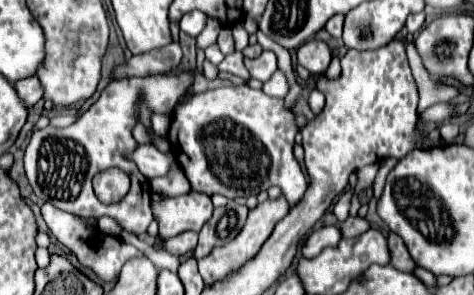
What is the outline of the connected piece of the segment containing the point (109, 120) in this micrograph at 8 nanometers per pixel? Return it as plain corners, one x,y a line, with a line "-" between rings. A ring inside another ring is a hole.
192,70
110,82
102,90
100,98
78,118
78,122
66,128
46,126
42,130
34,130
24,152
24,170
34,194
42,202
50,202
52,206
64,212
96,220
100,216
112,216
122,224
126,232
146,232
148,224
152,222
150,184
148,178
140,170
136,170
138,166
134,166
134,162
128,160
130,150
138,146
138,142
132,136
132,128
138,124
138,112
142,110
142,106
146,106
152,112
174,110
192,84
-
112,166
122,168
132,178
132,188
122,202
106,206
94,196
92,178
94,174

